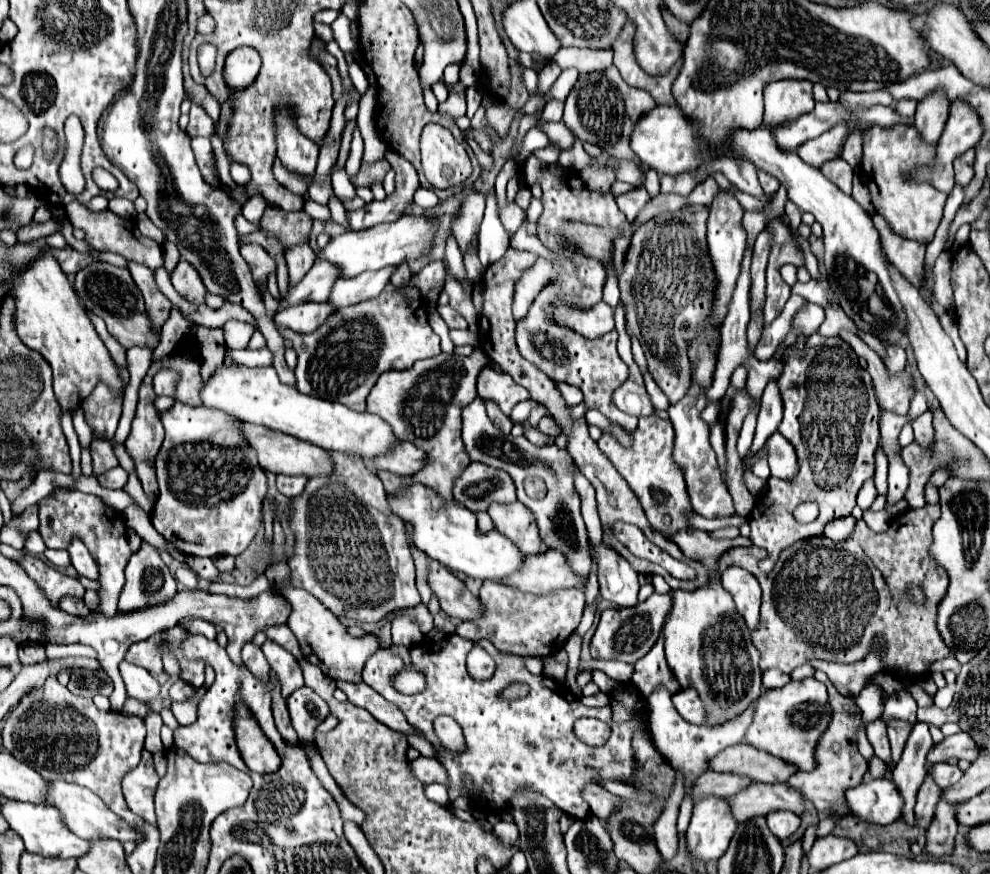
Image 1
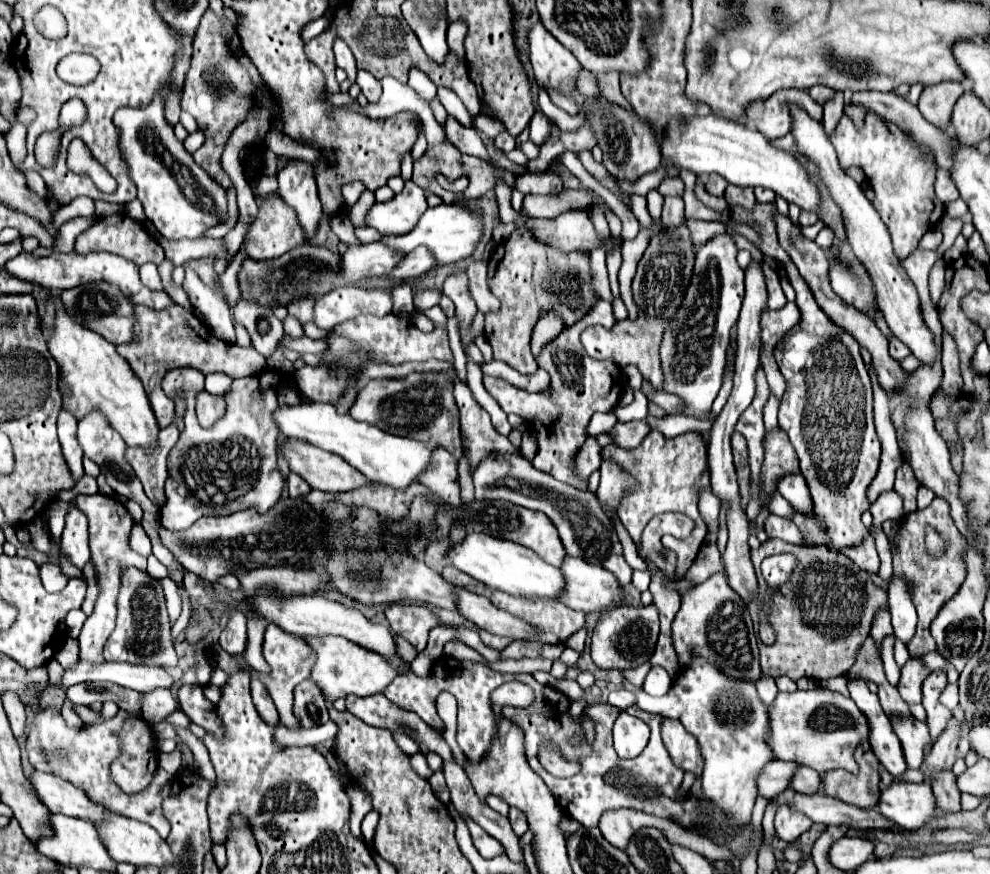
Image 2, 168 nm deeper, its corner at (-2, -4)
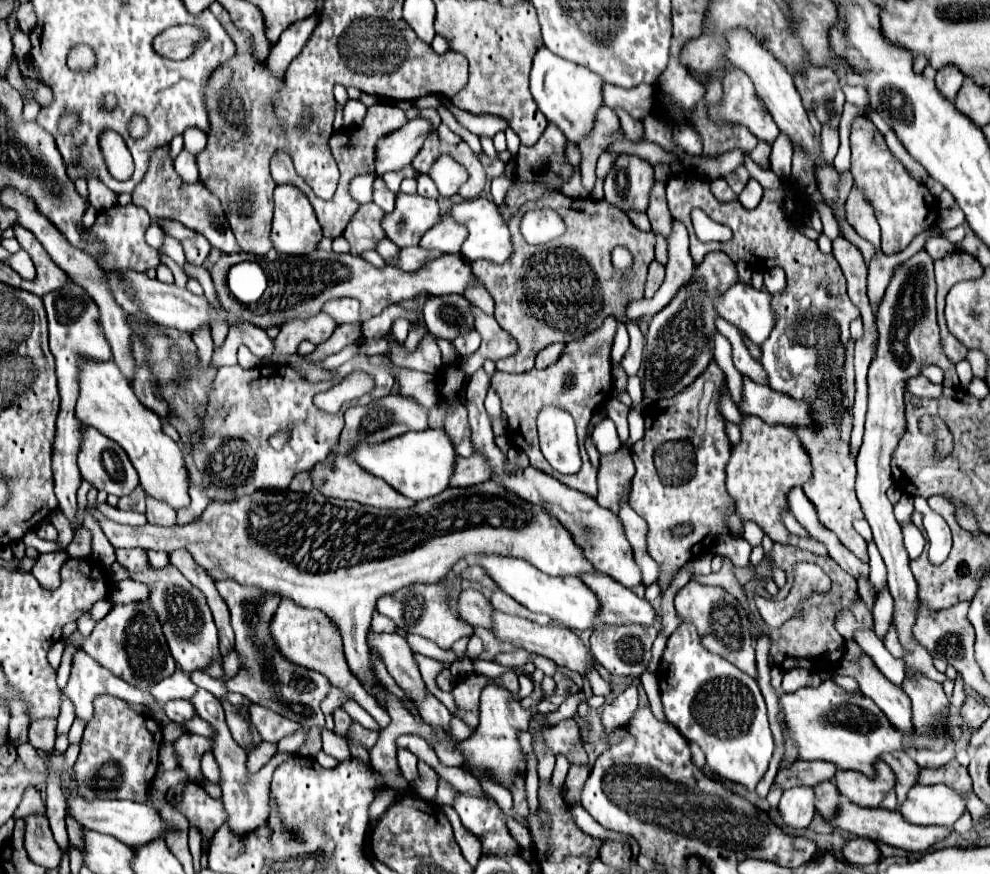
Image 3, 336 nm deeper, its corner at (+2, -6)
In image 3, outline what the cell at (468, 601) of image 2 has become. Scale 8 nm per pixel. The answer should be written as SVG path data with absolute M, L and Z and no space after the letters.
M493 612L493 628L491 632L495 632L495 636L499 640L505 640L505 642L511 642L519 648L525 648L527 652L531 654L539 654L539 656L545 656L549 660L553 660L555 664L559 666L565 666L573 672L579 672L581 676L587 674L589 668L595 666L595 660L593 656L589 654L589 650L585 648L585 644L581 642L581 638L569 630L569 628L563 628L563 626L555 626L555 624L547 624L547 626L539 626L531 620L525 620L525 618L519 618L519 616L509 616L509 614L503 614L503 612Z

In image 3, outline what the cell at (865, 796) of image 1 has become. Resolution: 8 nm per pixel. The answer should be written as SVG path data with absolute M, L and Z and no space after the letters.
M917 784L911 788L903 806L897 810L913 824L935 824L951 828L967 810L967 794L957 792L945 784Z

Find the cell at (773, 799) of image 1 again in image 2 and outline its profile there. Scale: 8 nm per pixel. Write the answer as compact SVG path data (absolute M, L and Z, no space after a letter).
M785 790L779 796L771 798L775 806L791 806L811 818L813 822L821 824L849 824L857 830L869 830L869 828L893 828L887 818L883 818L877 810L859 810L855 806L847 806L845 802L839 802L837 798L825 796L825 794L799 794L793 790Z

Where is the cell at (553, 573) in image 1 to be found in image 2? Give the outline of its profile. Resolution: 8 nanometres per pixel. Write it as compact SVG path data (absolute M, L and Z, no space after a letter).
M565 556L561 572L565 578L565 588L557 600L573 610L583 610L589 614L623 598L623 590L615 582L615 576L601 566L583 562L575 556Z

